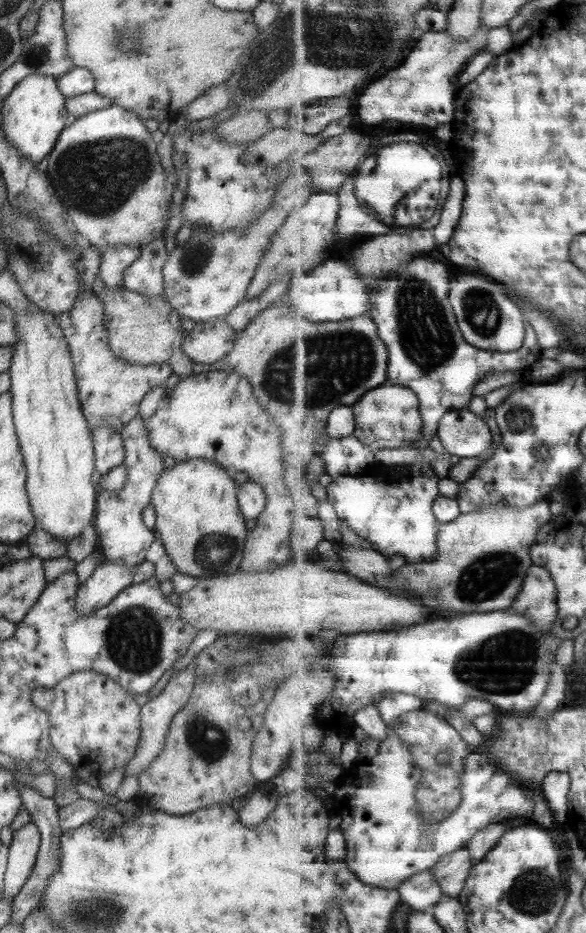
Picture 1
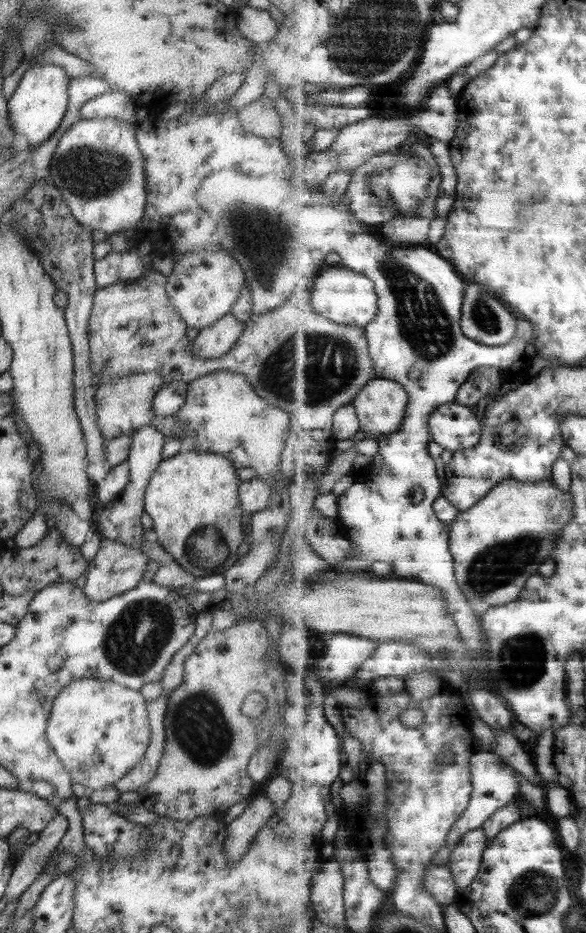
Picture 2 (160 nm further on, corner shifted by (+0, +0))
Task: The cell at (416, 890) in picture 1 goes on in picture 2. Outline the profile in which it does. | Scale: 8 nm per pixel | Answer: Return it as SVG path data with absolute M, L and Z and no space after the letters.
M448 864L434 865L426 874L425 888L434 895L445 909L457 901L459 897L457 885L458 882Z

